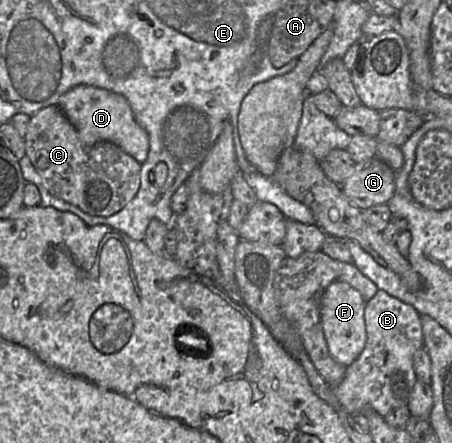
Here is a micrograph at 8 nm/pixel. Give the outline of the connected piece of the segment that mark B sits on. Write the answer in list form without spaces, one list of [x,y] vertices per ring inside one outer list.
[[[379,289],[366,303],[365,325],[367,333],[365,348],[358,358],[346,367],[343,380],[333,387],[333,391],[341,406],[349,414],[372,410],[384,417],[396,408],[408,406],[413,387],[418,380],[413,367],[413,355],[418,349],[424,348],[421,314],[412,305]]]

